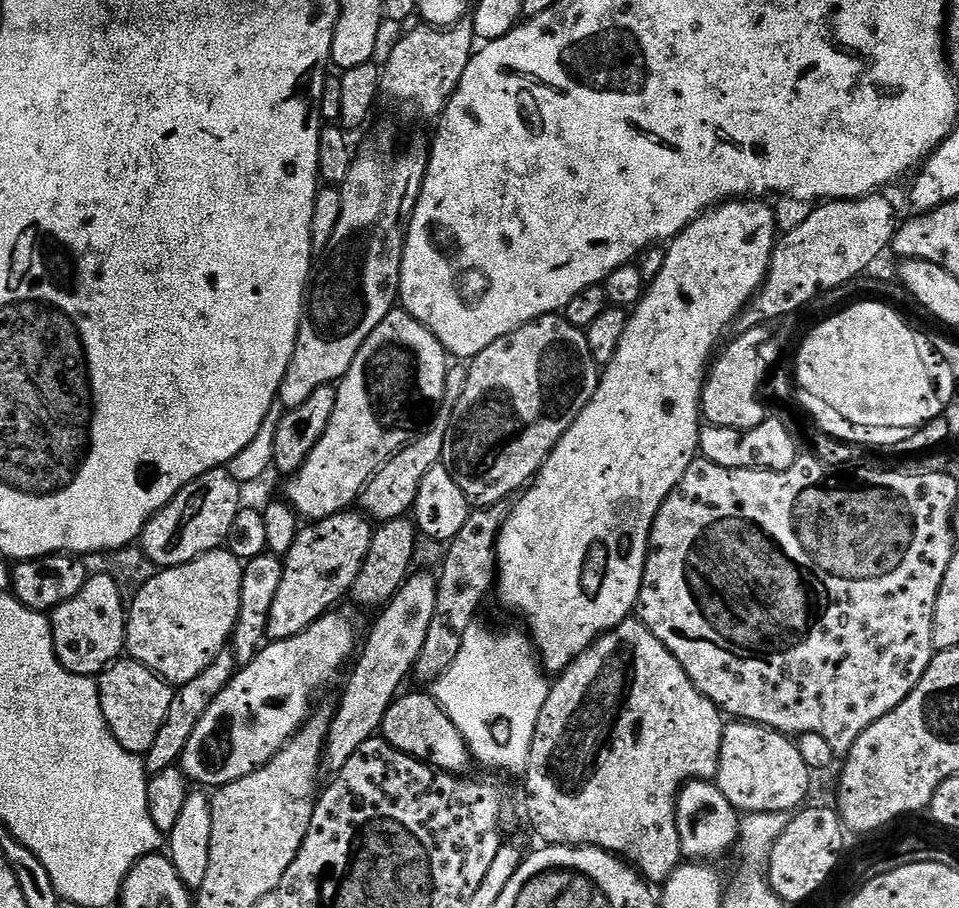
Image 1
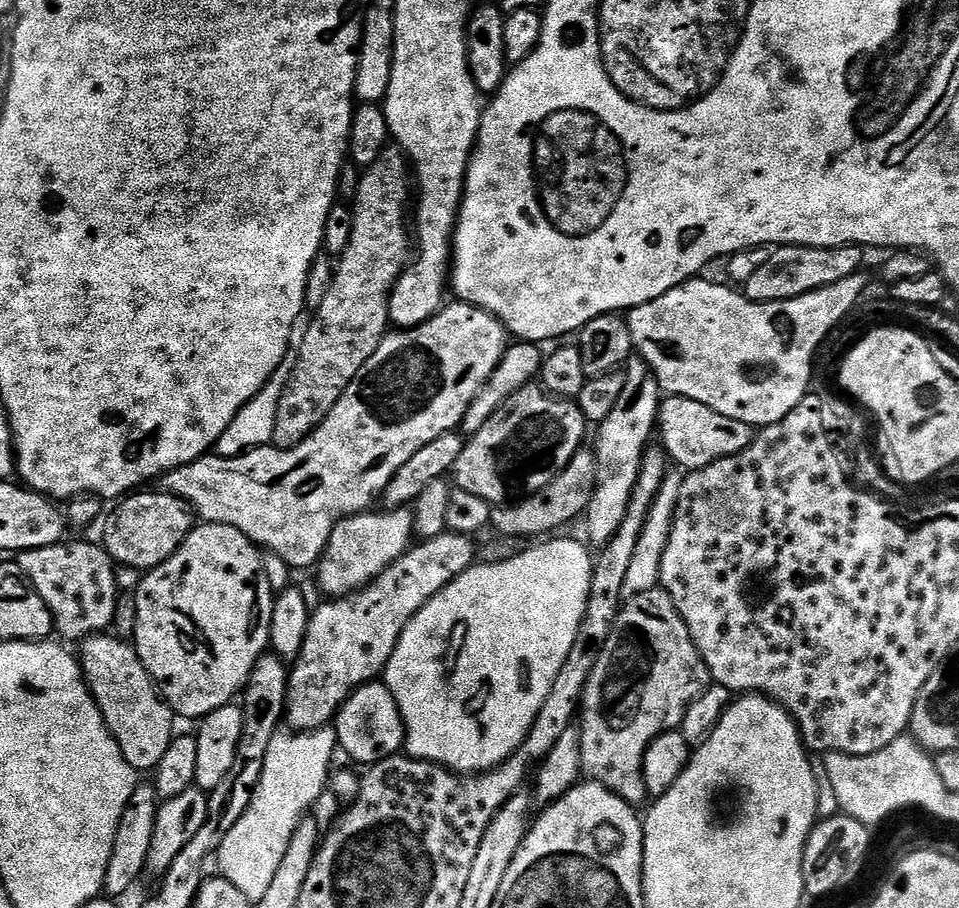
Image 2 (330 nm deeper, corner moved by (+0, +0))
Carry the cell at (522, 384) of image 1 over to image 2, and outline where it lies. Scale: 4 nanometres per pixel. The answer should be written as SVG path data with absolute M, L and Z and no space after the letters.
M536 382L527 384L518 390L518 394L510 394L510 398L506 398L506 402L502 402L502 406L490 414L482 430L467 437L454 469L455 487L470 490L470 494L478 494L478 498L486 498L486 502L493 506L518 504L545 488L568 465L570 458L574 458L574 454L585 443L584 431L589 431L589 428L576 400L562 400L559 396L552 396Z

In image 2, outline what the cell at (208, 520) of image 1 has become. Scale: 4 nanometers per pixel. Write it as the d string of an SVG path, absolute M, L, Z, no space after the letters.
M137 490L123 497L115 505L117 508L113 512L111 509L103 521L105 524L102 547L117 565L125 568L157 568L174 555L194 527L194 513L186 501L179 500L177 496L163 490L144 491L148 490Z

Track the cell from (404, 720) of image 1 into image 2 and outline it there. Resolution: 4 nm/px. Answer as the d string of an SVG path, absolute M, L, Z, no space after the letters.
M383 682L357 688L337 712L334 731L339 751L344 751L350 759L357 760L363 766L377 764L379 760L397 755L404 748L402 714L398 710L398 702L394 702L394 694L390 694Z

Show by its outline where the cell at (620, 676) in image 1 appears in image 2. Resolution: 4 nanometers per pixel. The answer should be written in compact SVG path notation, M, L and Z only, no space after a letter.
M657 586L631 597L618 614L618 618L614 622L614 630L610 630L610 638L606 638L606 646L603 648L602 654L598 654L598 662L594 662L594 670L586 682L584 697L580 699L578 727L580 730L580 767L583 775L589 781L606 786L614 794L621 796L626 803L640 806L643 800L647 801L649 799L646 782L644 781L644 755L650 746L650 742L662 734L677 731L682 721L686 718L686 710L708 687L710 687L708 667L702 658L702 654L698 654L698 646L694 646L694 638L690 638L690 630L686 630L686 622L678 614L671 594L665 588Z

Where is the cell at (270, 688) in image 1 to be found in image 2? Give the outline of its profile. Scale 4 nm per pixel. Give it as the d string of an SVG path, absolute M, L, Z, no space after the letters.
M447 531L438 534L438 538L420 540L363 588L357 588L343 598L325 599L312 612L302 650L296 655L288 673L287 727L297 732L313 732L315 728L331 725L349 696L364 684L373 683L383 673L386 662L390 662L390 654L394 654L394 646L398 646L398 638L402 630L406 630L410 618L414 618L414 614L418 614L418 610L422 610L422 606L426 606L426 602L434 598L434 594L441 592L451 580L461 576L475 563L475 539Z

